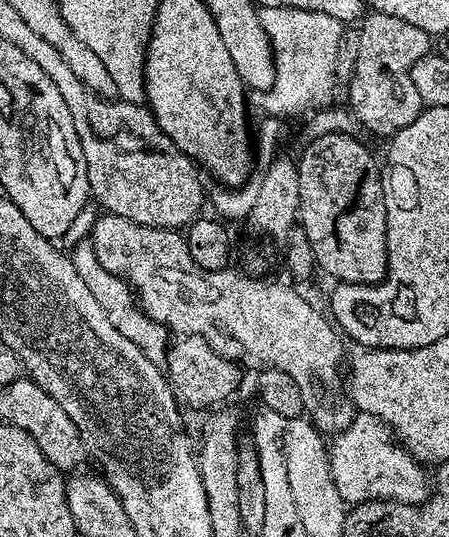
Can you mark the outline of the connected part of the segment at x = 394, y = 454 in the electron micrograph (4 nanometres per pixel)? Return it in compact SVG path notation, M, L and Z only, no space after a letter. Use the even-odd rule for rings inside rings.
M356 413L349 428L330 439L327 470L336 492L347 504L372 500L418 504L429 497L429 474L423 471L426 469L400 445L385 423L372 414Z

